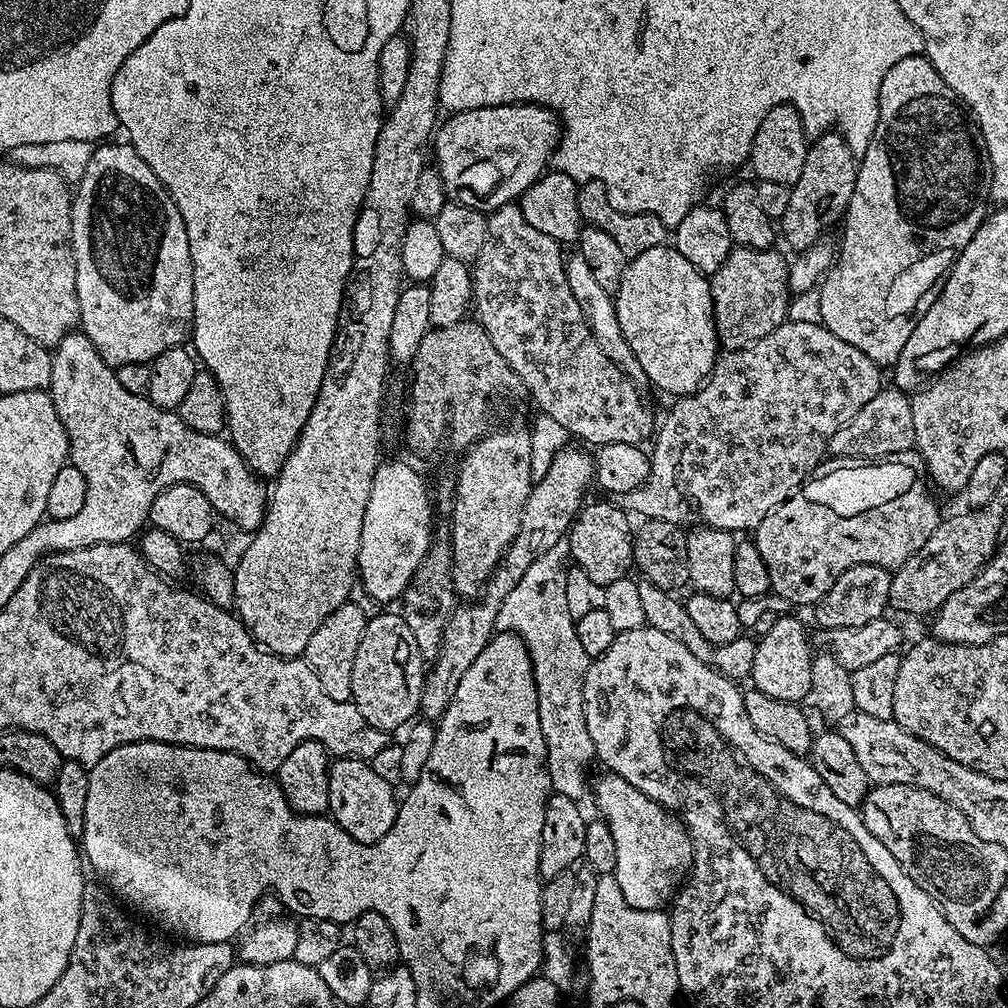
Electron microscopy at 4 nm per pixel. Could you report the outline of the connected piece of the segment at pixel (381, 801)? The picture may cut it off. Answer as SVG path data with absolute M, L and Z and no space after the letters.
M336 758L328 769L328 812L336 825L350 838L363 844L378 842L394 826L398 796L395 796L393 785L382 782L374 774L371 763L351 758Z

